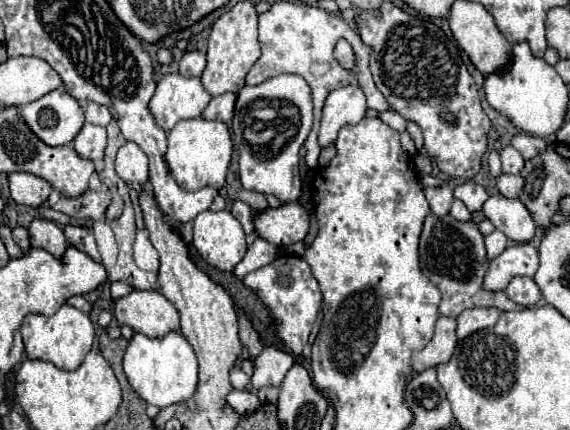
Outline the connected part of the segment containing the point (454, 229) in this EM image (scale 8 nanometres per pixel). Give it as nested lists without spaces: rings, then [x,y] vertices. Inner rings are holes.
[[[429,214],[423,224],[419,258],[423,274],[441,290],[443,300],[439,312],[443,316],[457,318],[467,308],[499,308],[503,312],[523,310],[521,304],[515,304],[505,296],[505,292],[487,292],[483,290],[483,276],[487,272],[487,256],[483,246],[483,236],[473,222],[459,222],[453,216],[433,216]]]

